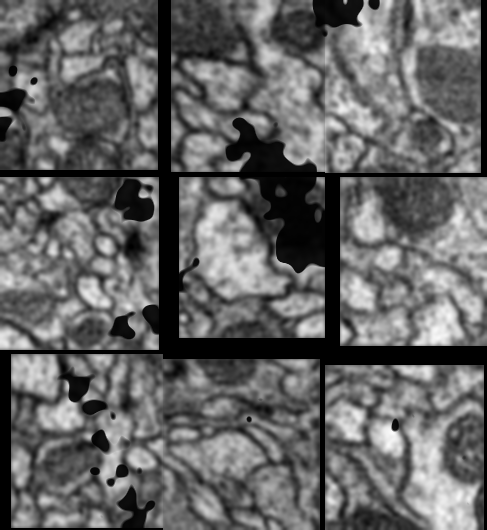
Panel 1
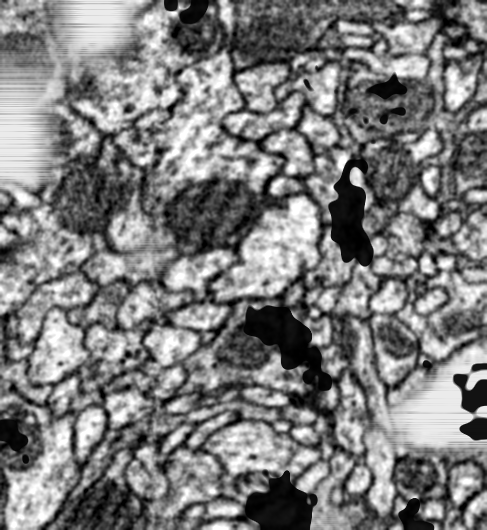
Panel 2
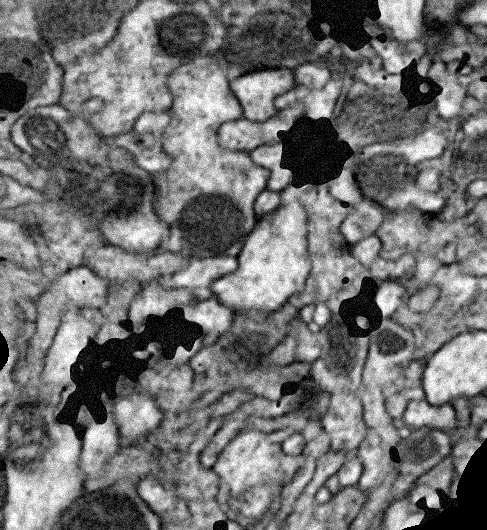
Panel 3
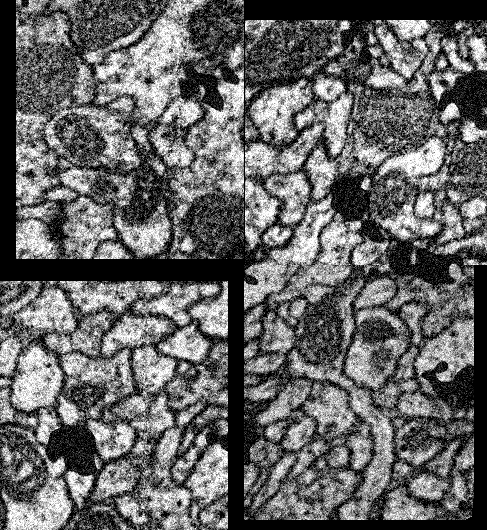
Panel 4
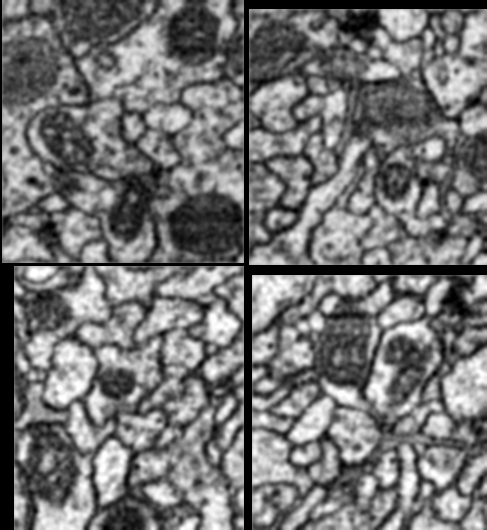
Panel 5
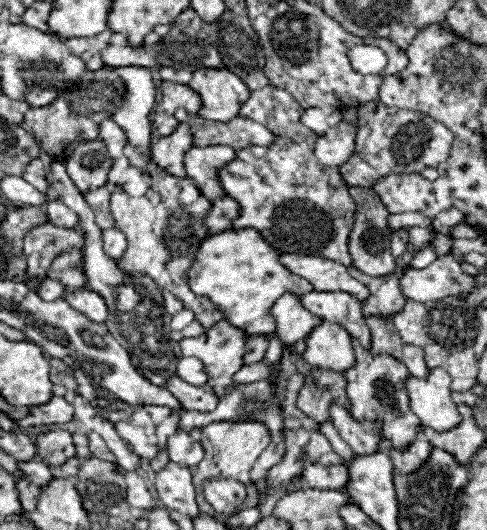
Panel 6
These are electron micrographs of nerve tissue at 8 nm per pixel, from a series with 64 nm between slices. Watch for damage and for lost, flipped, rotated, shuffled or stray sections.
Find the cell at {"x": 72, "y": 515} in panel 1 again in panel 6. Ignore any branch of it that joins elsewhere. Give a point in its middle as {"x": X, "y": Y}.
{"x": 36, "y": 472}

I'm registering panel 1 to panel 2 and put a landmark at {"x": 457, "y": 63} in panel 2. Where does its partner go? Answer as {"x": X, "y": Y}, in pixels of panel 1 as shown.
{"x": 36, "y": 63}

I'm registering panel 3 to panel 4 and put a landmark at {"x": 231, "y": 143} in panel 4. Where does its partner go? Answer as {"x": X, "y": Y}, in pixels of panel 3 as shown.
{"x": 207, "y": 149}

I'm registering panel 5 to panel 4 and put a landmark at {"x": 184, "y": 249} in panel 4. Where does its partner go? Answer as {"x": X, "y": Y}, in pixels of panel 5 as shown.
{"x": 171, "y": 250}

